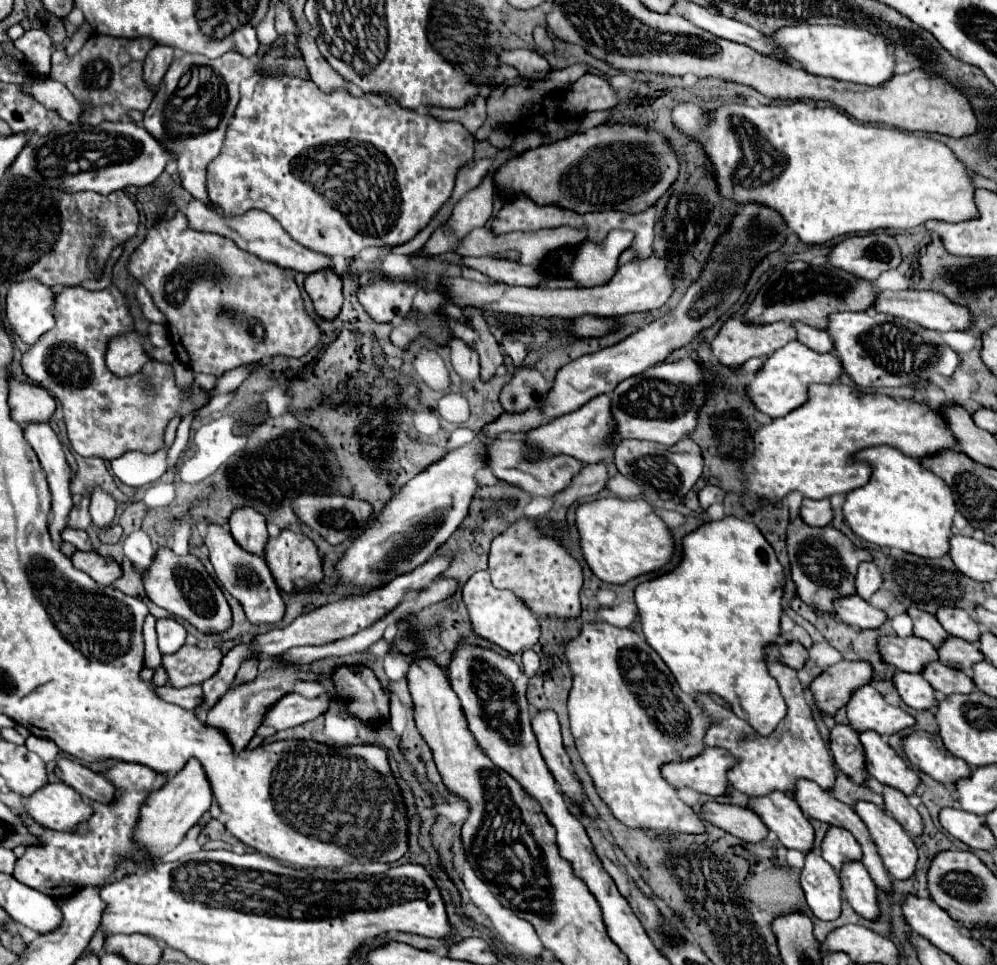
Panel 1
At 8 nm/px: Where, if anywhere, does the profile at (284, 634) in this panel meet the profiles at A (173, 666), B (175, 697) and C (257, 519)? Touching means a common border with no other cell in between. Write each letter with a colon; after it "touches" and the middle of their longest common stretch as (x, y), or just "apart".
A: touches (215, 673)
B: touches (203, 697)
C: apart

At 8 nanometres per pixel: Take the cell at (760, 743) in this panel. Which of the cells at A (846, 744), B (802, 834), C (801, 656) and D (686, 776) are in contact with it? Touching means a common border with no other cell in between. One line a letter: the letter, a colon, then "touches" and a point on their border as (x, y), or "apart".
A: touches (832, 756)
B: touches (770, 794)
C: touches (783, 663)
D: touches (731, 754)

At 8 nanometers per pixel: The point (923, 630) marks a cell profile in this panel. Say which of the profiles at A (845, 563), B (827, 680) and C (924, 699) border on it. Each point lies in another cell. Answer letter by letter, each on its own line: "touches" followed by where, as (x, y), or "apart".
A: apart
B: apart
C: apart

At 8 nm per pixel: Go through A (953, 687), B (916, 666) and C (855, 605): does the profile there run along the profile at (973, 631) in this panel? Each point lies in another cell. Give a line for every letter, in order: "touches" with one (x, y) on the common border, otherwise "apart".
A: apart
B: apart
C: apart

